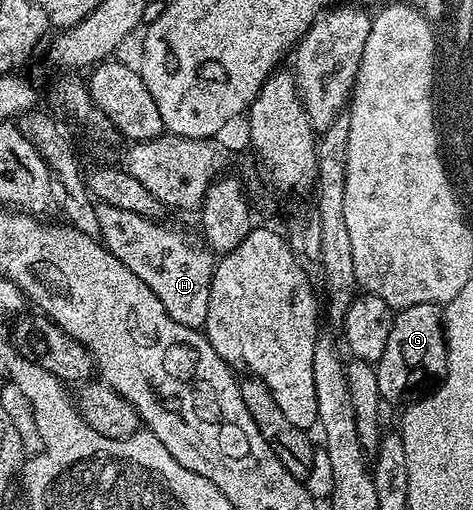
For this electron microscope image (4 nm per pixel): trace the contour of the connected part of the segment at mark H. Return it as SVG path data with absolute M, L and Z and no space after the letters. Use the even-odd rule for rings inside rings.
M105 205L97 210L101 242L160 297L160 305L168 309L168 317L185 327L205 328L215 256L205 246L190 247L184 232L165 227L158 219L146 219L140 213Z

